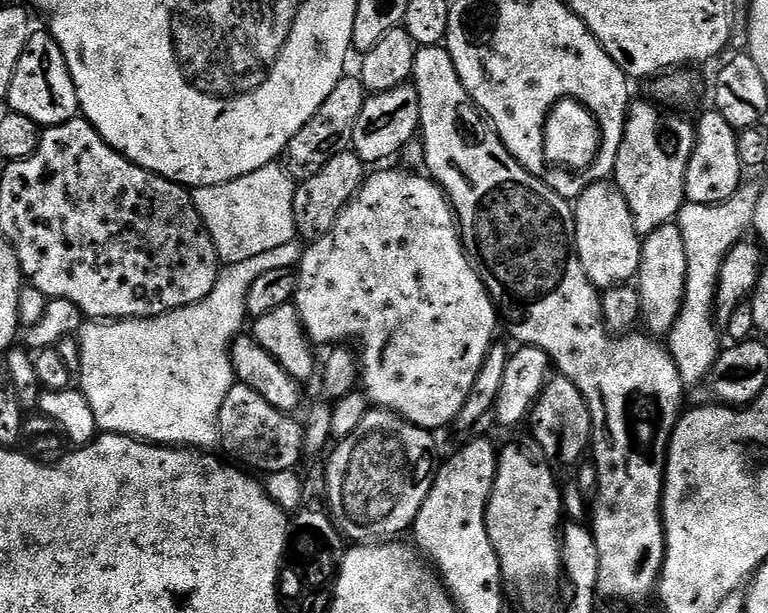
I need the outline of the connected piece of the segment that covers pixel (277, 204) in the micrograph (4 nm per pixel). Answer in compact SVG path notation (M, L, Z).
M274 163L254 170L254 174L234 178L234 182L193 188L191 193L216 253L225 265L230 265L258 258L258 254L270 254L277 246L286 246L297 239L297 189L297 181L293 180L287 167Z

